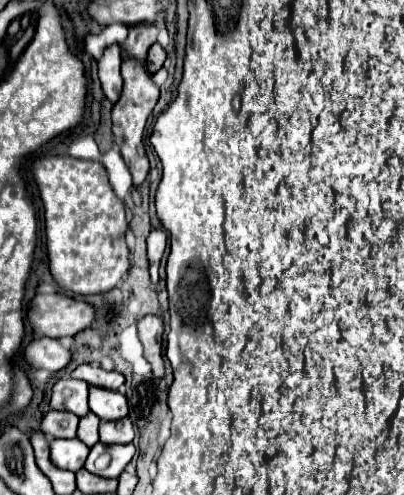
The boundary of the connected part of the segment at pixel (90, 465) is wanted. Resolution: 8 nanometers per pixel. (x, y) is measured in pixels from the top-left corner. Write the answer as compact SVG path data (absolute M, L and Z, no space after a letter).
M95 443L85 461L85 469L101 477L119 477L133 455L135 455L133 443L127 443L127 445Z

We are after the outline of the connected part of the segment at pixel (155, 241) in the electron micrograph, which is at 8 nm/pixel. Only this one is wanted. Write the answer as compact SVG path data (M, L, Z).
M163 229L151 231L151 235L147 239L147 257L149 257L149 273L151 273L153 285L157 285L157 281L159 281L157 269L159 269L159 261L163 257L163 253L165 253L165 245L167 245L165 231Z

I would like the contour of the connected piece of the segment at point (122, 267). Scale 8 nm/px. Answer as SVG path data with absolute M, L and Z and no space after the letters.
M49 155L33 161L33 177L45 205L49 271L55 283L77 295L111 291L129 269L125 243L129 223L125 205L113 193L105 167L99 161Z

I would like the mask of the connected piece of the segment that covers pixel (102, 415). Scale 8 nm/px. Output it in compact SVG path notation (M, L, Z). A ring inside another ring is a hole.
M89 387L89 409L101 421L117 421L127 415L127 399L119 391Z

